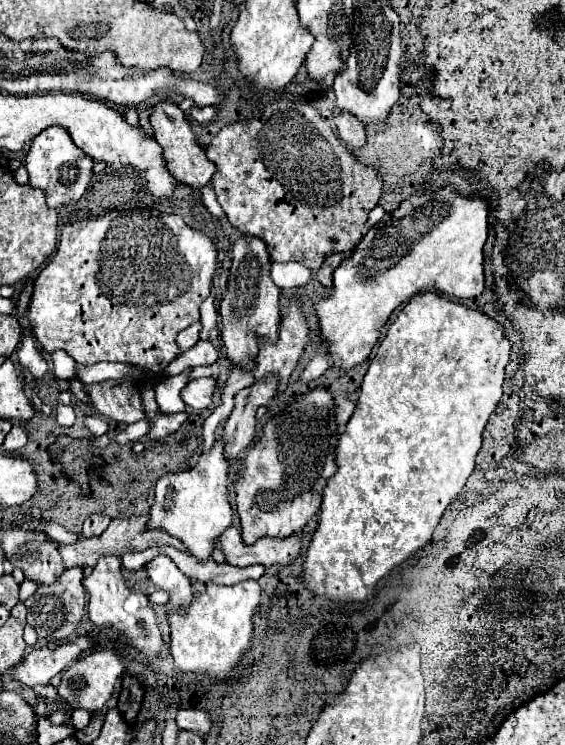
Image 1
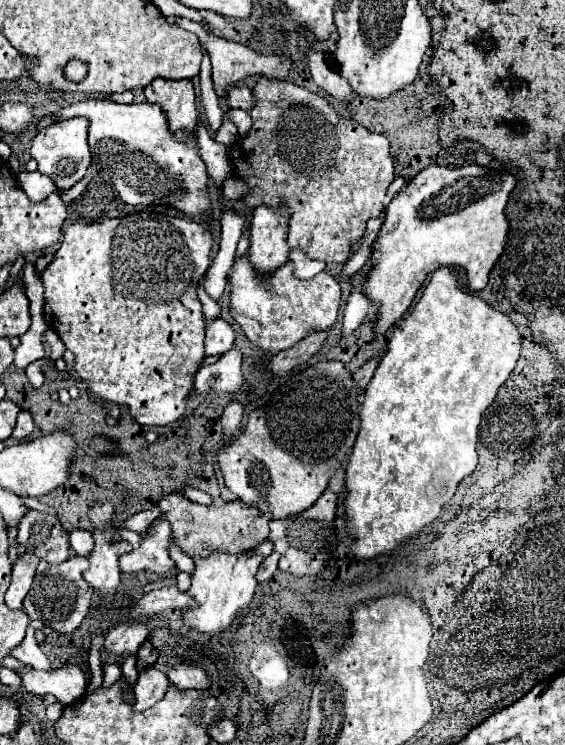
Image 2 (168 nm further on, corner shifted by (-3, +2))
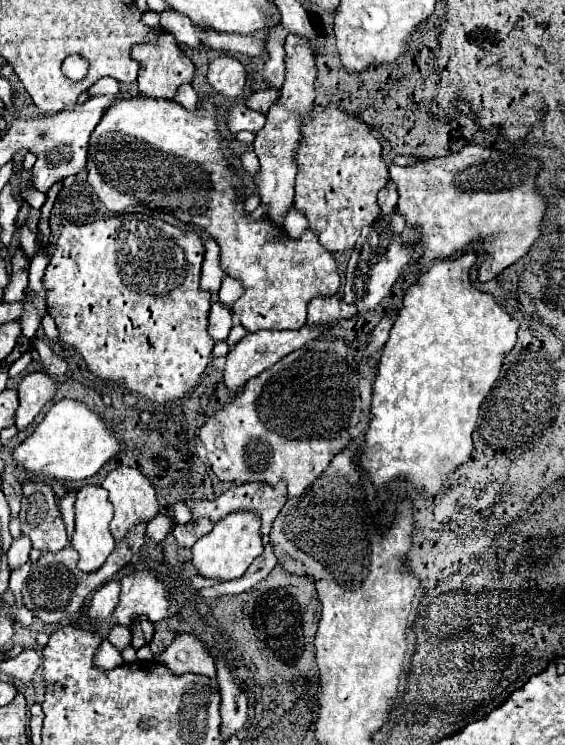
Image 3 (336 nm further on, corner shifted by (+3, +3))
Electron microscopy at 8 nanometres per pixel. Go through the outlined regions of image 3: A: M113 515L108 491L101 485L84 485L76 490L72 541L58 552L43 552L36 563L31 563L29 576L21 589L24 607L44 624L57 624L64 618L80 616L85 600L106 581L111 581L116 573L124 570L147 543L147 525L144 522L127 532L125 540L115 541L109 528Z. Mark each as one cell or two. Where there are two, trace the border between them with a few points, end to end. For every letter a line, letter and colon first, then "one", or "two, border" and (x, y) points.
A: two, border (117, 541), (104, 563), (91, 572), (77, 567), (78, 555), (69, 544)

